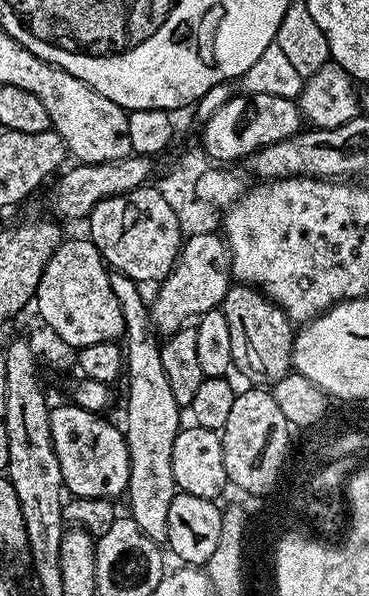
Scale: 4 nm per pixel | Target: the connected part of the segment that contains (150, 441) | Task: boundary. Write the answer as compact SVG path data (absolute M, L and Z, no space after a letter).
M117 271L111 272L109 286L113 294L117 294L117 302L121 302L121 310L125 318L125 381L127 380L127 424L125 435L129 450L129 482L125 493L125 500L131 503L129 515L135 520L141 530L150 540L163 546L167 542L169 530L169 502L173 502L177 491L175 486L175 439L181 427L179 412L181 405L177 398L173 398L173 389L169 387L169 378L165 378L165 366L161 366L160 341L147 340L147 335L153 332L153 325L149 315L149 304L139 293L140 285L133 278Z

